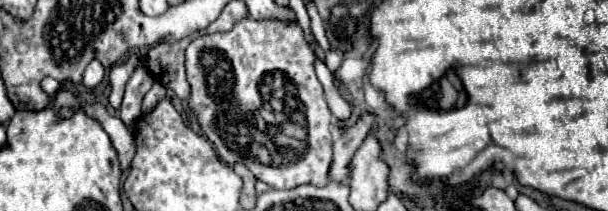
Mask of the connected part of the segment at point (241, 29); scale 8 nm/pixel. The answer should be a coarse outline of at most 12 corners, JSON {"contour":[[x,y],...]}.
{"contour":[[297,21],[185,51],[227,165],[329,183],[331,111]]}

